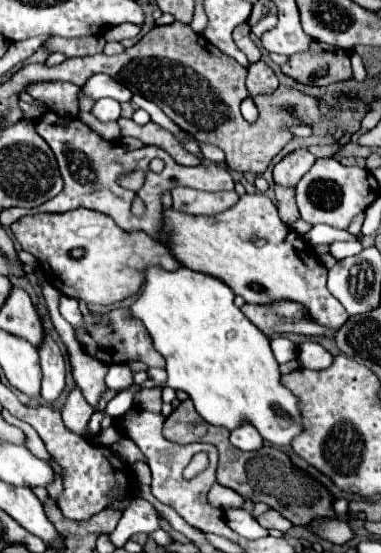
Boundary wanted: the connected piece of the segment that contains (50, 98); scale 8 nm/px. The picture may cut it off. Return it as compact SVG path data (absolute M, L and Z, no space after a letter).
M38 83L38 85L30 85L26 89L34 99L44 101L48 105L50 111L54 113L70 113L70 117L78 115L78 91L80 87L76 87L74 83Z

